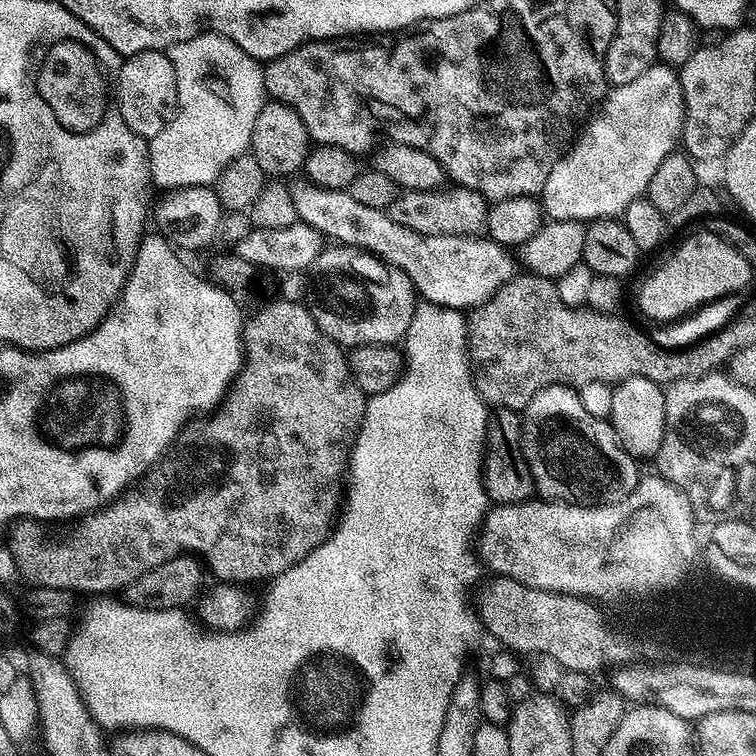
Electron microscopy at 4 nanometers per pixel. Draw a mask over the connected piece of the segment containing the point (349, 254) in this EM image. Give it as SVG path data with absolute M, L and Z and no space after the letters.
M347 246L325 247L324 251L318 254L318 258L314 258L310 266L311 272L312 281L308 284L306 307L320 327L320 332L326 334L335 344L351 350L360 344L395 345L403 341L418 303L418 293L405 272L391 268L371 252Z

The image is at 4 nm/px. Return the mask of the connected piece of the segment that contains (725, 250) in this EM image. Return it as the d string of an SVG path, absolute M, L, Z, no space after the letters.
M700 230L688 236L644 281L636 300L652 320L676 320L711 300L732 296L752 280L753 265L730 242Z

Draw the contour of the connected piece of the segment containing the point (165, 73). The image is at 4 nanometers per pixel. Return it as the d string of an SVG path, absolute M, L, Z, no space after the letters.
M139 51L125 57L112 82L114 103L122 120L134 134L151 140L172 118L176 110L177 84L173 64L165 51Z

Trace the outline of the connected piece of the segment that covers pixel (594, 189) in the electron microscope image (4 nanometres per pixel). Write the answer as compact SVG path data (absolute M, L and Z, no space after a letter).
M657 62L638 74L634 82L615 85L604 97L595 115L583 125L582 131L561 156L554 170L550 170L550 178L546 178L546 186L538 197L545 217L552 222L591 222L619 217L626 206L630 206L630 202L641 199L647 193L650 178L654 178L654 170L658 170L664 159L677 151L683 130L684 95L675 67Z

